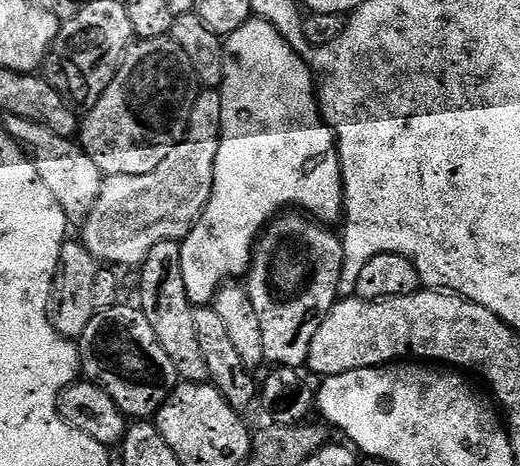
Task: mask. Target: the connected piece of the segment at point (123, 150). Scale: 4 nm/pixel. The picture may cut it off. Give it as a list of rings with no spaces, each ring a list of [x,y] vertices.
[[[171,36],[163,38],[141,38],[133,41],[124,53],[114,80],[102,92],[98,104],[83,115],[78,126],[80,146],[98,164],[101,174],[114,176],[142,176],[146,172],[154,172],[170,152],[174,152],[184,135],[188,132],[188,121],[196,103],[198,83],[196,73],[182,48],[174,44]]]

